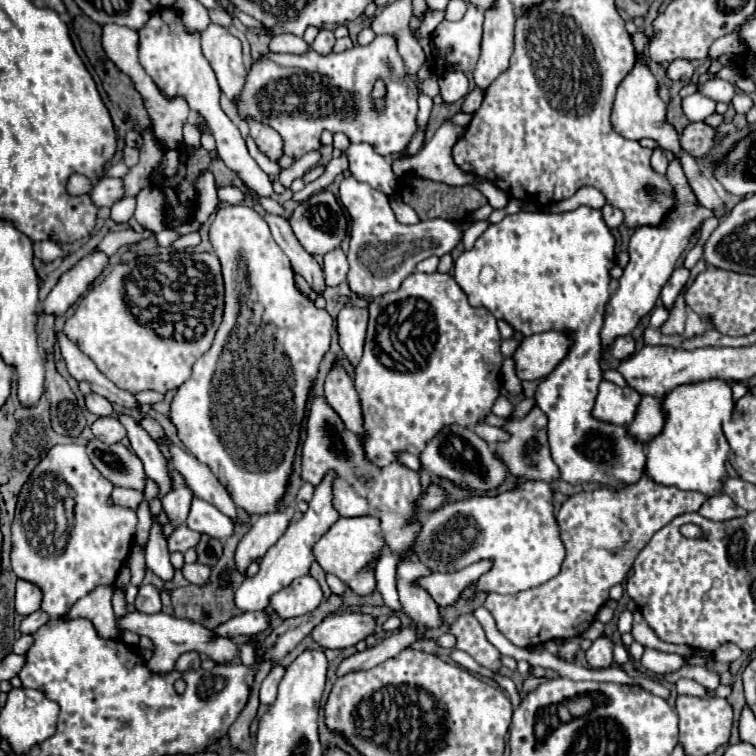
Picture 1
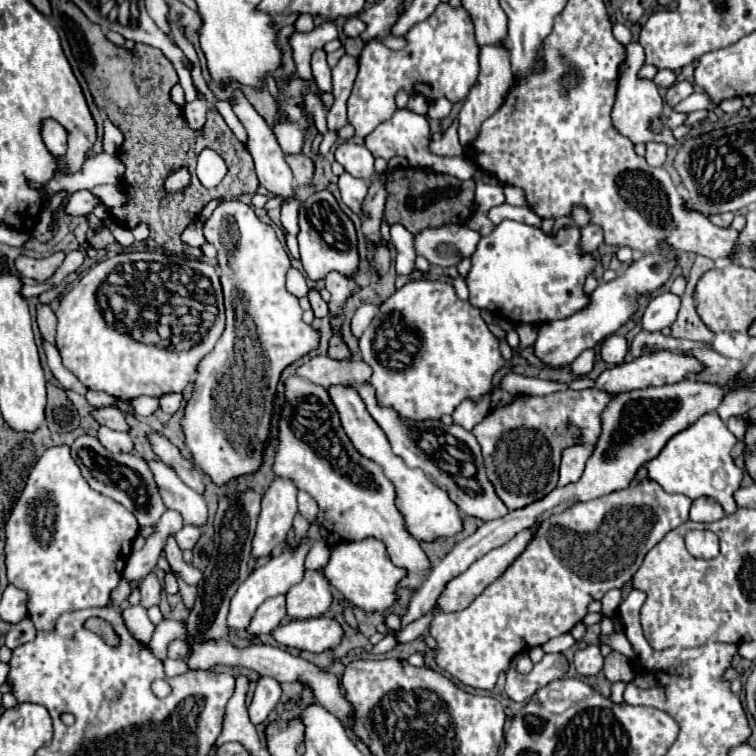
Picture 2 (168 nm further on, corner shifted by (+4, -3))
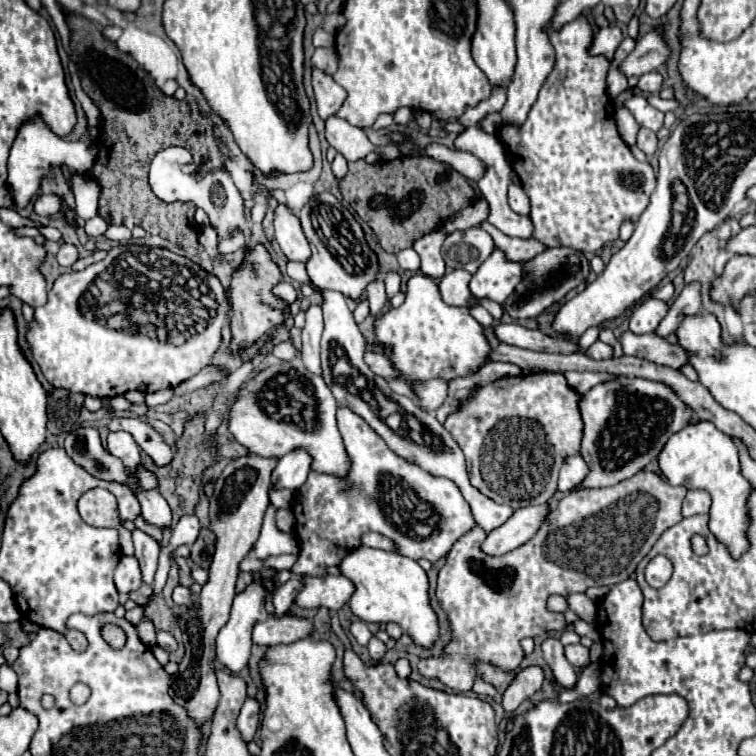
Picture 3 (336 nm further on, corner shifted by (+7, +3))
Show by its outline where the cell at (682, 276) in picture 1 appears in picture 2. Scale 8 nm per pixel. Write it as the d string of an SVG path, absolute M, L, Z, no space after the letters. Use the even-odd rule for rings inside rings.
M664 292L664 294L656 296L644 312L642 328L648 332L656 332L656 330L670 326L676 320L678 308L680 308L680 296L676 296L672 292Z

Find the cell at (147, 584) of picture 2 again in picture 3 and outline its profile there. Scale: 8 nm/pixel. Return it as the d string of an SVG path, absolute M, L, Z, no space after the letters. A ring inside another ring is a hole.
M135 528L131 534L133 534L133 544L135 544L135 558L139 560L139 566L143 572L143 582L153 584L153 576L157 570L157 556L159 556L161 546L143 530Z

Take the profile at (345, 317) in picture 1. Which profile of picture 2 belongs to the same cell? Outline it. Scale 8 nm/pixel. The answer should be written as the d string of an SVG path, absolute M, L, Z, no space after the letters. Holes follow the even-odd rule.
M362 304L362 306L354 312L354 316L352 316L352 320L350 320L350 330L352 330L352 334L354 334L356 338L362 336L362 332L364 332L366 326L372 322L372 318L376 316L376 312L378 312L378 306L374 306L374 304Z

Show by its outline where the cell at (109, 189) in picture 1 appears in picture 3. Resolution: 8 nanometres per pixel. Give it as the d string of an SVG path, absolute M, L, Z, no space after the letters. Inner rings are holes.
M45 194L35 196L31 204L33 204L33 212L37 216L45 216L45 218L51 216L51 214L61 212L61 206L63 206L63 202L57 196L45 196Z

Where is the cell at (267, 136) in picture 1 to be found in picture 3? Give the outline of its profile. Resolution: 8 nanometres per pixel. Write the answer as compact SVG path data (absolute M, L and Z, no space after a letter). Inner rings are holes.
M279 204L275 210L275 240L279 242L287 260L307 264L311 254L309 242L301 230L299 218L293 216L283 204Z

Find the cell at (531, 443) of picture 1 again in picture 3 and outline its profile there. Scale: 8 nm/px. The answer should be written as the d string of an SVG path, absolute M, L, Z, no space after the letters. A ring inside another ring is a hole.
M525 374L499 378L487 386L479 386L459 410L447 416L443 426L453 434L453 440L465 454L471 486L493 502L507 504L511 508L537 506L553 498L557 492L559 468L565 458L579 454L583 438L579 394L567 386L567 380L561 374Z

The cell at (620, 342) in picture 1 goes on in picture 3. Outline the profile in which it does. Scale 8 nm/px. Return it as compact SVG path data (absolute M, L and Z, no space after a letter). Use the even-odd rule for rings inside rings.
M597 340L593 346L589 346L589 348L585 350L585 356L593 358L593 360L607 360L607 358L613 356L613 350L611 350L611 346L607 346L607 344L603 344L601 340Z

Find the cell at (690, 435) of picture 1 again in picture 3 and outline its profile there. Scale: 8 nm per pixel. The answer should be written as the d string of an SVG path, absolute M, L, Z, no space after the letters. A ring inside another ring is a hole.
M701 420L699 424L685 426L665 444L663 452L659 454L659 468L671 486L701 488L709 492L713 500L709 510L709 530L721 544L725 544L731 558L741 558L741 554L749 550L747 498L753 488L741 474L739 456L731 438L705 420Z

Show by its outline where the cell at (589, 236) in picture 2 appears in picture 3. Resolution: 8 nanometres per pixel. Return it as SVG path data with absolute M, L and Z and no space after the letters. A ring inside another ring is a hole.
M549 248L529 262L525 262L525 278L517 284L517 290L503 302L503 312L513 320L537 318L545 308L565 298L565 294L585 282L589 276L589 260L583 252L571 248Z

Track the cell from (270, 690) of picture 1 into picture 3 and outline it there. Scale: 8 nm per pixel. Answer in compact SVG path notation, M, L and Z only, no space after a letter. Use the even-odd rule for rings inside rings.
M247 698L239 712L239 718L237 718L237 730L241 734L241 740L245 744L249 744L253 740L257 728L259 728L259 704L257 704L257 700Z

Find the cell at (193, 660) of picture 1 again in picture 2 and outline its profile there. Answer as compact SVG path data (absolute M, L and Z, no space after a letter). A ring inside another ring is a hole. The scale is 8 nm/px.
M174 640L168 646L168 658L186 658L190 654L190 648L182 640Z

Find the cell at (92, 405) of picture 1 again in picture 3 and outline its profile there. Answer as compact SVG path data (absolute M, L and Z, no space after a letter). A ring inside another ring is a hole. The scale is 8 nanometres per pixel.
M111 418L109 430L129 432L139 444L139 448L153 460L155 466L167 466L175 456L173 448L165 442L163 434L139 418Z

